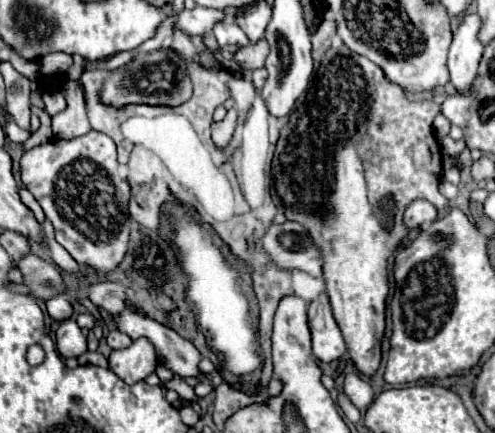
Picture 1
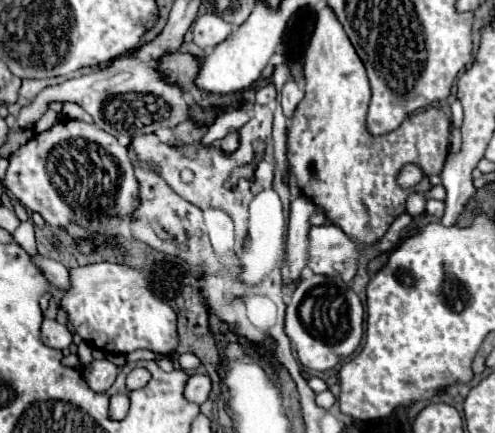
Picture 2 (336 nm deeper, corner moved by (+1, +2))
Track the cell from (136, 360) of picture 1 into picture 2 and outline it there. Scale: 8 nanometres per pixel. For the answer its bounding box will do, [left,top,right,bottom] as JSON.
[83,359,117,391]

